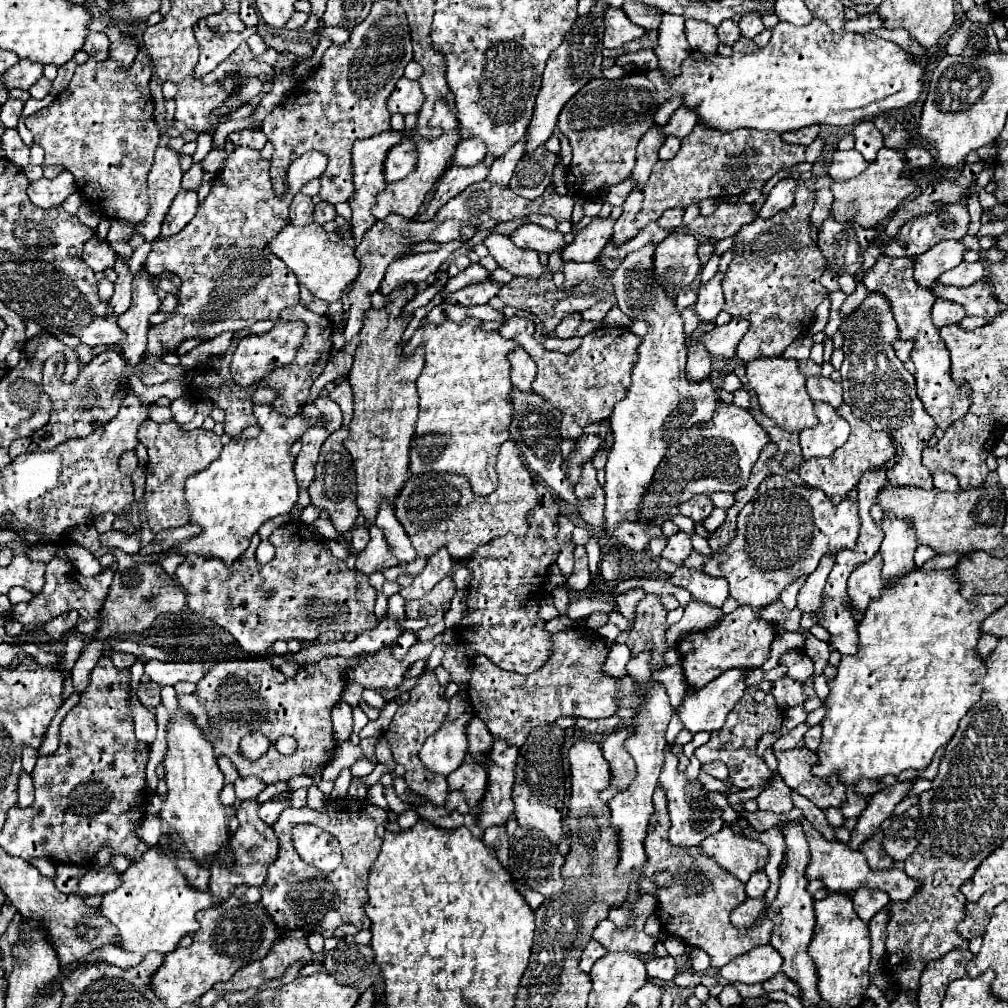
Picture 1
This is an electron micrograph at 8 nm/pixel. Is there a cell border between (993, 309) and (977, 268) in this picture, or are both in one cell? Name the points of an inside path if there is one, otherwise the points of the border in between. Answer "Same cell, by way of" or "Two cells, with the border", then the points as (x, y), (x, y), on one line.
Two cells, with the border (939, 279), (939, 282), (941, 282), (941, 284), (946, 284), (947, 286), (967, 287), (977, 282), (977, 280), (981, 280), (981, 278), (987, 277)

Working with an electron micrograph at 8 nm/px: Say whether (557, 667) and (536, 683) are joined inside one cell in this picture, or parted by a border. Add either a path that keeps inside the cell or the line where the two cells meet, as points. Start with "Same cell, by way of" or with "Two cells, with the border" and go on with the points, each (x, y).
Same cell, by way of (552, 682)

